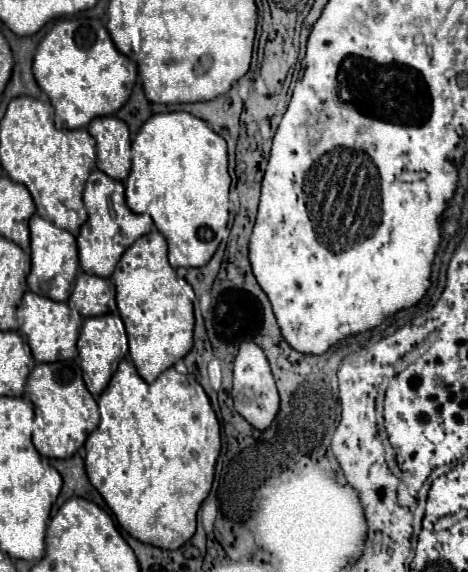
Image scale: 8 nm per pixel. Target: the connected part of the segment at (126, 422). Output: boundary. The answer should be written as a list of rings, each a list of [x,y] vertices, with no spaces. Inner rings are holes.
[[[130,360],[118,364],[116,374],[98,398],[100,424],[86,440],[86,472],[102,494],[118,524],[140,542],[176,550],[196,532],[196,512],[208,496],[214,480],[214,464],[220,452],[220,424],[202,386],[174,368],[164,370],[156,382],[144,382]]]

